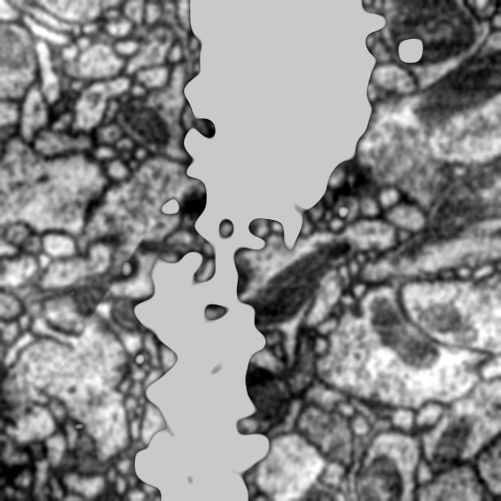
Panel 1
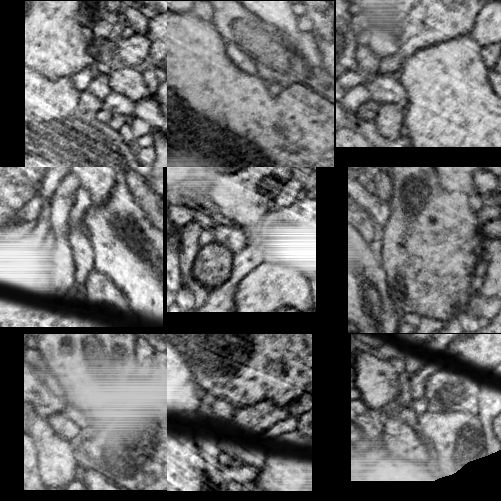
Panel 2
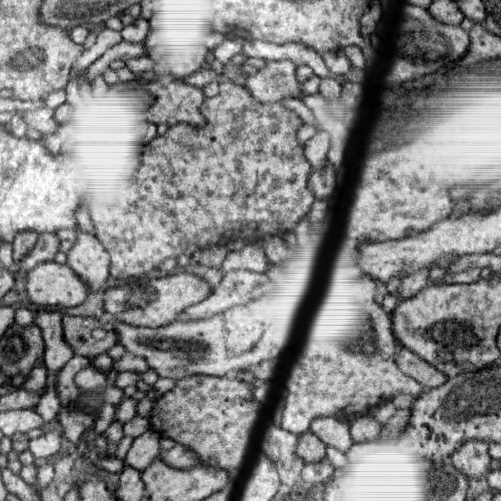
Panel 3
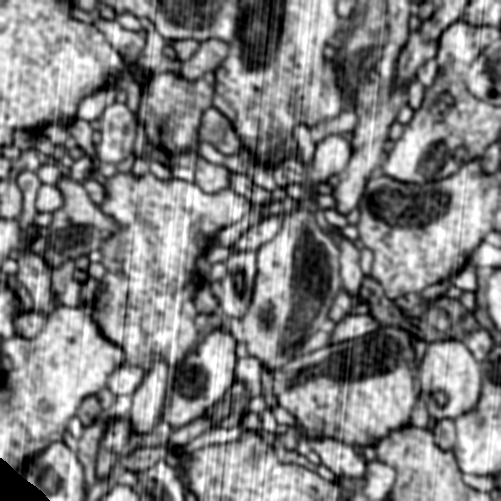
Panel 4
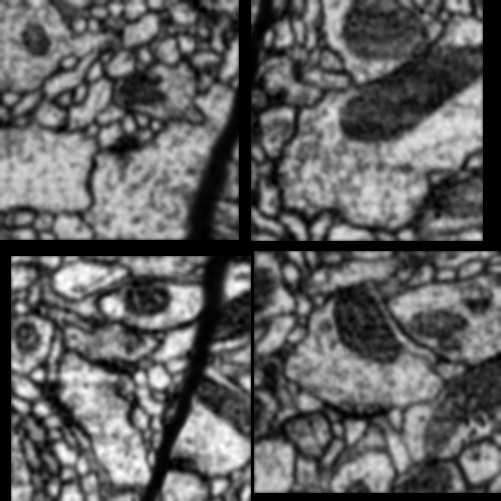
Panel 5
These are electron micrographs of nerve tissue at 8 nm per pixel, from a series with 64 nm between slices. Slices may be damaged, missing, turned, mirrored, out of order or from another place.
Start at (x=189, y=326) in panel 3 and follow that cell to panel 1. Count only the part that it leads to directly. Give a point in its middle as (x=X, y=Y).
(x=267, y=289)

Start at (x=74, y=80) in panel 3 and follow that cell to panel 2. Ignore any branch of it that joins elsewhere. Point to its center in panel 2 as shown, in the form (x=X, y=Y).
(x=353, y=98)

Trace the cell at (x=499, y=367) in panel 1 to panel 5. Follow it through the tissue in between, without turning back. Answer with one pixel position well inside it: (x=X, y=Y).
(x=447, y=370)

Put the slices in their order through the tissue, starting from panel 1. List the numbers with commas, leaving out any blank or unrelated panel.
1, 4, 5, 2, 3

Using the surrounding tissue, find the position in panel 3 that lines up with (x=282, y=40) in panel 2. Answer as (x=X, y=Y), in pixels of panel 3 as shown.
(x=493, y=214)

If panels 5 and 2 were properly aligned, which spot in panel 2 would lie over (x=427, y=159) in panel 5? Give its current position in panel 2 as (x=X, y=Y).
(x=260, y=110)

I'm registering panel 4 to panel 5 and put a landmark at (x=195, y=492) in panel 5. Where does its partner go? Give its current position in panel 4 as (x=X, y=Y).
(x=406, y=442)

